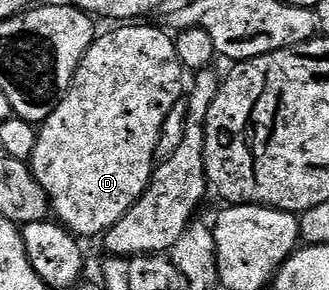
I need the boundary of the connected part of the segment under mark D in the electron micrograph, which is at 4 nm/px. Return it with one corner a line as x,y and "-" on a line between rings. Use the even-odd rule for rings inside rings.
120,25
117,26
120,27
117,31
108,31
105,35
103,32
93,41
88,52
82,57
78,69
72,75
72,84
68,86
68,90
64,92
64,96
61,97
56,108
44,118
43,123
39,124
36,132
36,144
30,158
32,175
37,179
38,185
48,195
51,214
77,237
83,237
83,235
103,236
104,232
114,226
140,200
142,193
147,189
148,183
152,180
154,164
157,162
156,146
160,140
164,122
167,119
167,115
174,108
175,103
182,99
180,82
186,78
186,72
178,61
175,38
167,30
164,30
164,32
159,31
156,27
140,26
144,25

